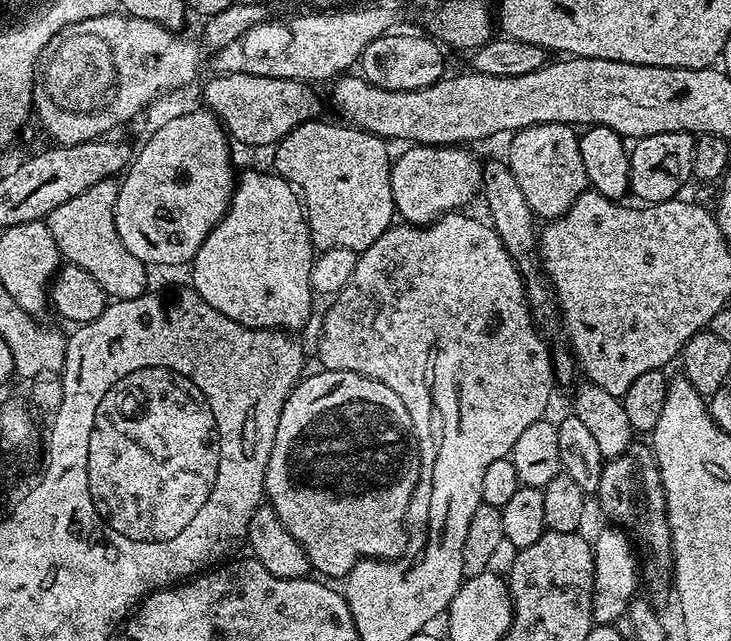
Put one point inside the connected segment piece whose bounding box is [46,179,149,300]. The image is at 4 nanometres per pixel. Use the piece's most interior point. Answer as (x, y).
(85, 231)

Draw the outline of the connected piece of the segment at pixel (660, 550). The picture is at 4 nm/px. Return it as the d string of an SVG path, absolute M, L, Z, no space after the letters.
M633 442L622 455L611 457L604 465L595 495L600 499L605 514L612 519L609 521L619 522L634 537L635 547L642 557L643 583L652 588L664 588L667 584L669 587L674 576L672 531L668 525L668 503L662 478L651 447L647 443Z

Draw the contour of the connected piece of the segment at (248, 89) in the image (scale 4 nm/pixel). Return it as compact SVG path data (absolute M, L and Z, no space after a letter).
M223 73L216 74L213 80L204 84L204 100L207 111L212 112L219 119L225 133L233 141L240 144L253 144L260 148L263 144L275 146L280 139L290 130L294 130L299 124L305 124L308 120L315 120L321 115L320 100L316 97L317 90L311 83L302 80L283 80L282 78L258 77L248 73Z

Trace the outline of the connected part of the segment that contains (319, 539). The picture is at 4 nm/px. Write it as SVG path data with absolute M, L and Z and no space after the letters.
M321 370L313 376L304 376L300 383L292 389L292 393L286 398L282 406L282 414L278 418L278 430L274 430L274 446L270 450L270 462L264 471L264 495L267 503L272 505L273 510L282 518L282 526L298 538L302 550L306 550L309 565L316 568L321 577L337 576L343 578L348 575L354 565L362 559L370 560L395 560L398 556L404 555L404 548L408 545L408 530L406 521L408 518L408 507L412 501L412 492L420 481L421 461L412 456L404 456L408 447L414 444L412 434L412 423L410 422L410 410L390 386L378 382L369 376L363 376L357 372L330 372Z

